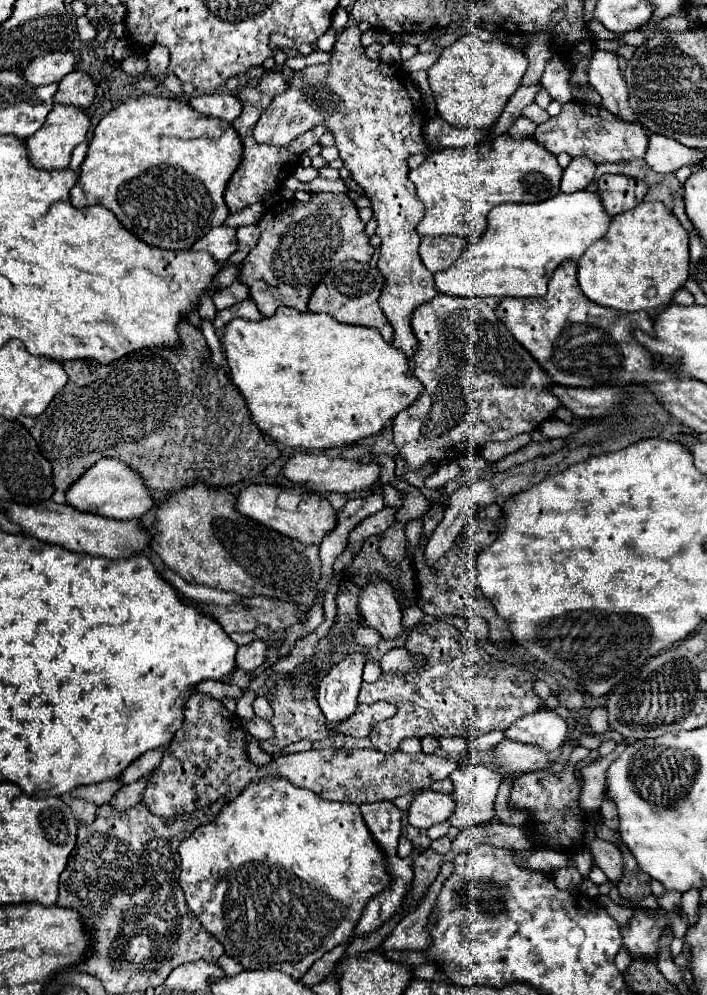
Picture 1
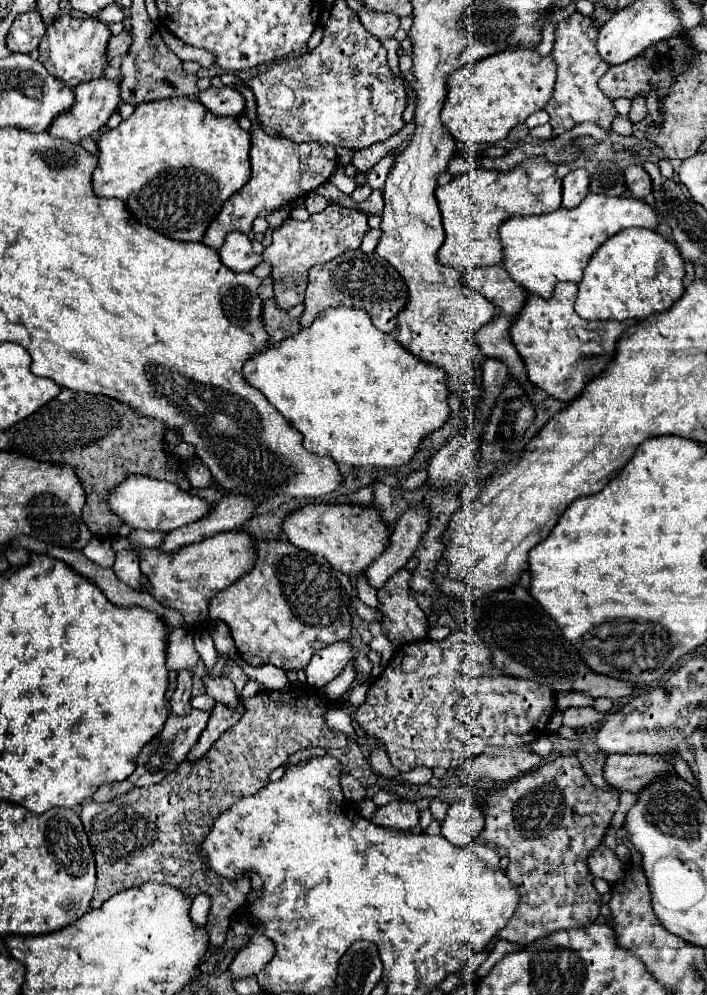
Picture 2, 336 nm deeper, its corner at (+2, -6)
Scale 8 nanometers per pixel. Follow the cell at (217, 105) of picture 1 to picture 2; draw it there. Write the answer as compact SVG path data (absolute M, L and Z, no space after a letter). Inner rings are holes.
M221 86L221 88L207 88L203 92L197 94L199 102L215 116L231 116L231 118L237 118L243 114L245 110L245 98L229 88L229 86Z

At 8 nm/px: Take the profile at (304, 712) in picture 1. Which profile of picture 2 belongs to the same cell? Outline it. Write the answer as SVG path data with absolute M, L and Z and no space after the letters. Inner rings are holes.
M291 686L285 690L263 690L245 700L241 720L225 730L203 758L181 762L177 770L149 788L133 788L107 804L83 804L81 822L97 866L91 908L99 908L117 892L145 882L173 886L183 894L207 894L211 898L209 922L205 926L209 950L203 962L221 952L229 930L229 916L245 902L251 884L247 880L229 882L217 876L197 858L197 848L219 814L237 802L237 798L259 792L269 782L269 772L287 764L293 752L309 746L347 746L349 736L329 728L325 722L325 712L331 704L333 702L329 702L321 690L317 690L317 694Z

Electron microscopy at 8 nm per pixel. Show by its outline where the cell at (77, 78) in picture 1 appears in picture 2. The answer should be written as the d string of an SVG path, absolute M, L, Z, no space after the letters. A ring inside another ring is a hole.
M123 30L119 36L111 36L107 46L107 60L111 62L117 56L125 56L129 46L131 46L131 34L127 30Z

